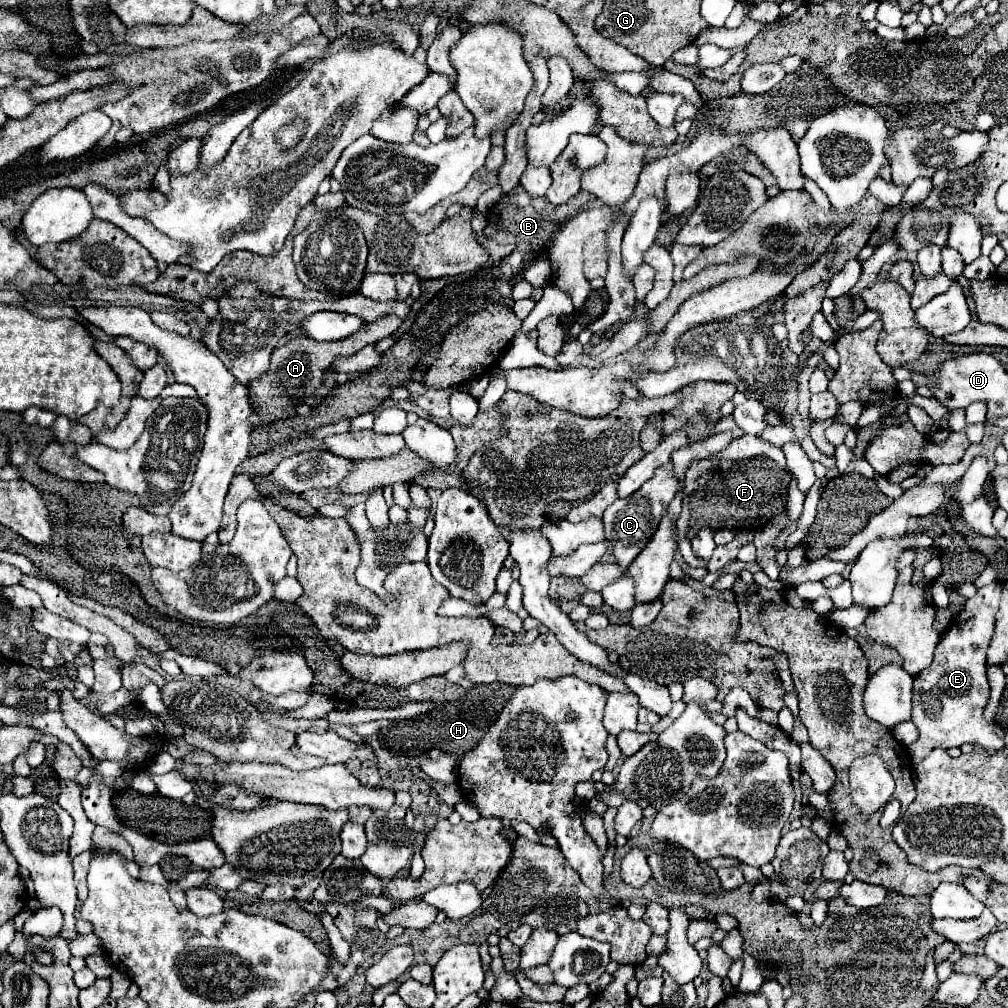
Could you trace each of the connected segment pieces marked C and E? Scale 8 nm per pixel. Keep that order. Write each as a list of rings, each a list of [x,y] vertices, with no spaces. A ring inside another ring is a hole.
[[[664,463],[660,465],[654,475],[630,497],[626,499],[618,499],[614,501],[606,511],[604,511],[604,531],[606,531],[606,539],[612,545],[612,553],[618,565],[622,565],[624,569],[630,565],[630,561],[634,561],[634,557],[638,555],[638,549],[644,549],[646,541],[654,535],[654,529],[658,529],[658,521],[662,519],[664,509],[670,505],[670,501],[674,499],[678,491],[678,479],[674,475],[672,463]]]
[[[1000,583],[978,589],[978,593],[966,601],[964,611],[942,635],[932,665],[916,675],[912,721],[918,727],[920,737],[908,745],[912,761],[922,761],[922,757],[916,759],[916,755],[922,755],[922,751],[932,751],[934,747],[950,749],[960,747],[962,743],[976,743],[992,751],[1004,747],[1004,741],[994,733],[994,723],[984,719],[984,707],[990,697],[990,685],[986,677],[986,649],[994,633],[994,613],[998,611],[1000,591]]]

